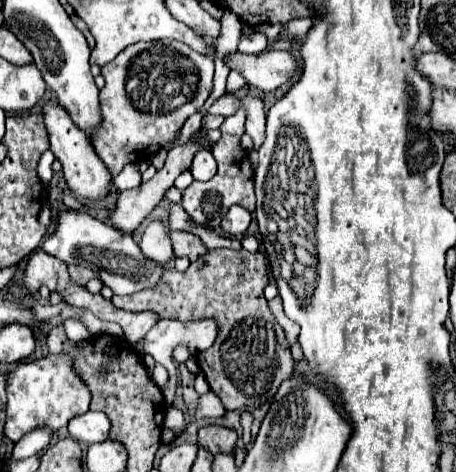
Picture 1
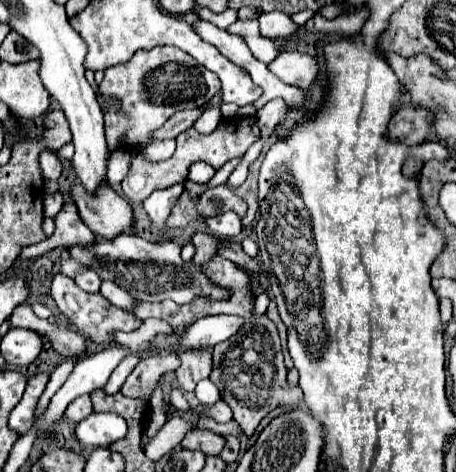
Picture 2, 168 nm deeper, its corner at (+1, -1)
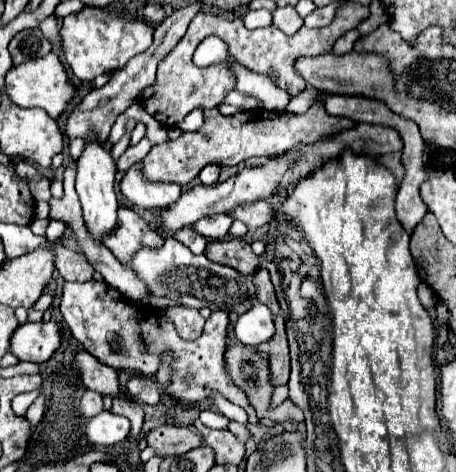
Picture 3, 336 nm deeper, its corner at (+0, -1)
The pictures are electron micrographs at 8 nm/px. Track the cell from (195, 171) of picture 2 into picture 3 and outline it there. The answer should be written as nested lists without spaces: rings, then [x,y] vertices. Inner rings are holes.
[[[208,165],[200,171],[198,179],[204,183],[204,185],[214,185],[218,181],[218,175],[220,175],[220,167],[218,165]]]

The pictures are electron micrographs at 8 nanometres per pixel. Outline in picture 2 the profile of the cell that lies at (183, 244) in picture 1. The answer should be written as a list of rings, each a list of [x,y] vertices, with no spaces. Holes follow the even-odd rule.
[[[195,233],[191,237],[191,243],[195,245],[195,257],[193,261],[197,265],[207,263],[215,253],[217,253],[217,237],[207,235],[207,233]]]

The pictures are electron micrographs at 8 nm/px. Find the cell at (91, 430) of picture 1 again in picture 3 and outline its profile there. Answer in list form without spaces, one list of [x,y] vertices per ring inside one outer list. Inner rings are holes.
[[[102,411],[92,417],[86,425],[86,437],[92,445],[110,447],[118,441],[124,441],[130,433],[130,421],[122,415],[114,415],[110,411]]]

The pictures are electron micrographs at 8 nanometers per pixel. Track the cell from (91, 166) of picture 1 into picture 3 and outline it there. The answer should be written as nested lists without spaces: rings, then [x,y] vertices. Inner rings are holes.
[[[118,209],[118,227],[104,239],[104,245],[122,261],[130,263],[130,257],[142,247],[162,247],[164,237],[148,227],[132,209]]]

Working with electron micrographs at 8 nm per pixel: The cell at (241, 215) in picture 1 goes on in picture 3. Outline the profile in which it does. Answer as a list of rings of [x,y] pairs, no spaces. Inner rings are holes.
[[[212,215],[206,219],[200,219],[194,223],[194,231],[200,233],[206,239],[222,239],[228,235],[228,229],[232,225],[232,217],[228,215]]]

